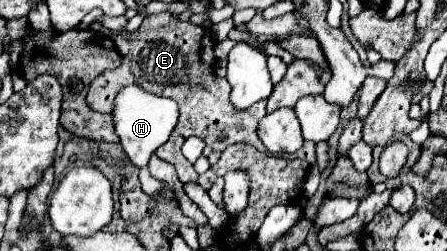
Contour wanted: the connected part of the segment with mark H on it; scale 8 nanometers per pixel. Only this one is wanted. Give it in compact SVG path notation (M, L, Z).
M129 85L129 87L119 91L119 95L115 99L113 117L115 117L115 133L119 135L127 157L131 159L133 165L145 167L151 153L159 145L163 145L165 139L169 139L171 131L175 129L179 109L177 109L177 103L173 99L157 97L157 95L151 95L143 89L139 89L137 85Z

